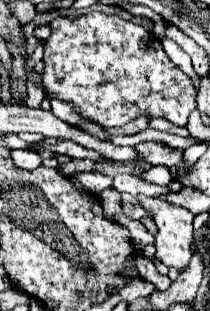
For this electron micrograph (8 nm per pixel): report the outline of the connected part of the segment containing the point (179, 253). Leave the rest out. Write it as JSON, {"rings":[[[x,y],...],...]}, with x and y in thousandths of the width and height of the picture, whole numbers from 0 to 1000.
{"rings":[[[657,633],[695,678],[724,685],[724,704],[752,723],[743,749],[743,833],[790,859],[876,871],[914,826],[914,704],[886,672],[800,659],[790,646]]]}

